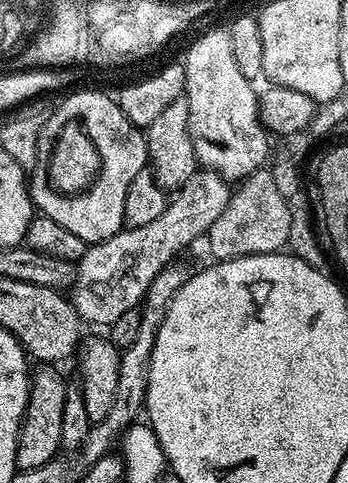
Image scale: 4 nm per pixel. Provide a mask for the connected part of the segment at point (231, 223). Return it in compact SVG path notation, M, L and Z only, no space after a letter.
M261 167L246 178L244 185L226 203L226 211L214 219L206 234L208 249L216 261L229 261L246 255L266 255L281 252L287 246L290 235L292 205L274 185L270 168Z

